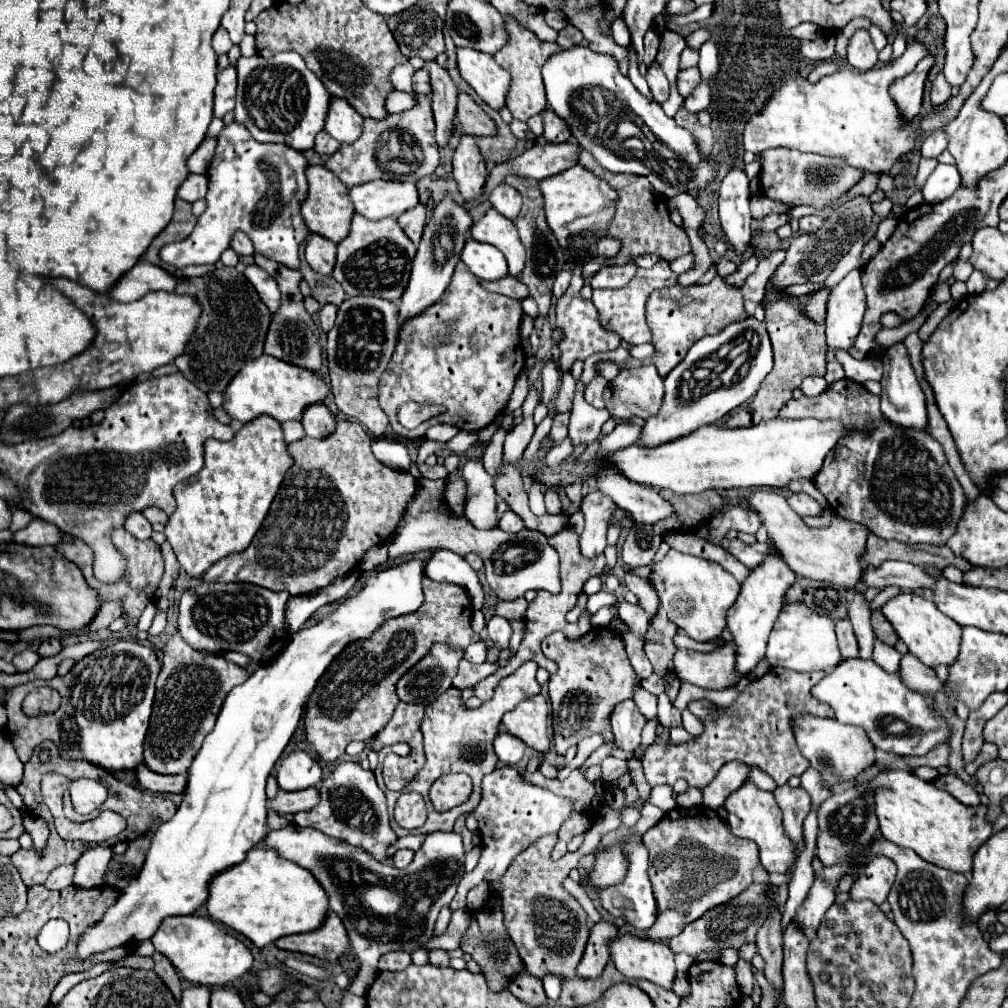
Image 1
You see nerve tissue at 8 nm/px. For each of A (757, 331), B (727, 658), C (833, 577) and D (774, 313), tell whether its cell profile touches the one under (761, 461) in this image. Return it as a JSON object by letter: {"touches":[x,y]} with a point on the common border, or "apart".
{"A":{"touches":[675,438]},"B":"apart","C":{"touches":[766,487]},"D":{"touches":[748,426]}}

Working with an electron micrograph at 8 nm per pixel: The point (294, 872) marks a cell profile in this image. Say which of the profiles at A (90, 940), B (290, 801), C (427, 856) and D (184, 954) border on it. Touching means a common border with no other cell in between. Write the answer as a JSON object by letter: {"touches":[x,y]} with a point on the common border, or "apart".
{"A":{"touches":[226,869]},"B":"apart","C":{"touches":[302,868]},"D":{"touches":[217,922]}}

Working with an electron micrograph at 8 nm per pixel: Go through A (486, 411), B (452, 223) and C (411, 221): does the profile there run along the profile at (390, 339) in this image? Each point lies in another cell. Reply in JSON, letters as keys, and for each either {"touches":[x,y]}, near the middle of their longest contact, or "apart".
{"A":{"touches":[379,380]},"B":{"touches":[397,314]},"C":"apart"}

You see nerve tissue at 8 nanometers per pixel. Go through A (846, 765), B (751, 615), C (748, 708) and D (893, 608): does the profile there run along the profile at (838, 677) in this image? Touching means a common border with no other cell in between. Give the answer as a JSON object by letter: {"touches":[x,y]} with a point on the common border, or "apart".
{"A":{"touches":[858,726]},"B":"apart","C":{"touches":[818,699]},"D":"apart"}

